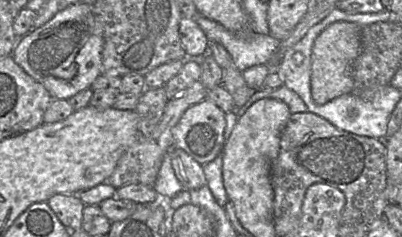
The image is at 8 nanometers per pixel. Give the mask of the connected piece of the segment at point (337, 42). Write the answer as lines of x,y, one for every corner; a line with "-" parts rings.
335,22
316,38
311,54
311,95
318,105
354,90
352,66
361,51
362,26
351,22

